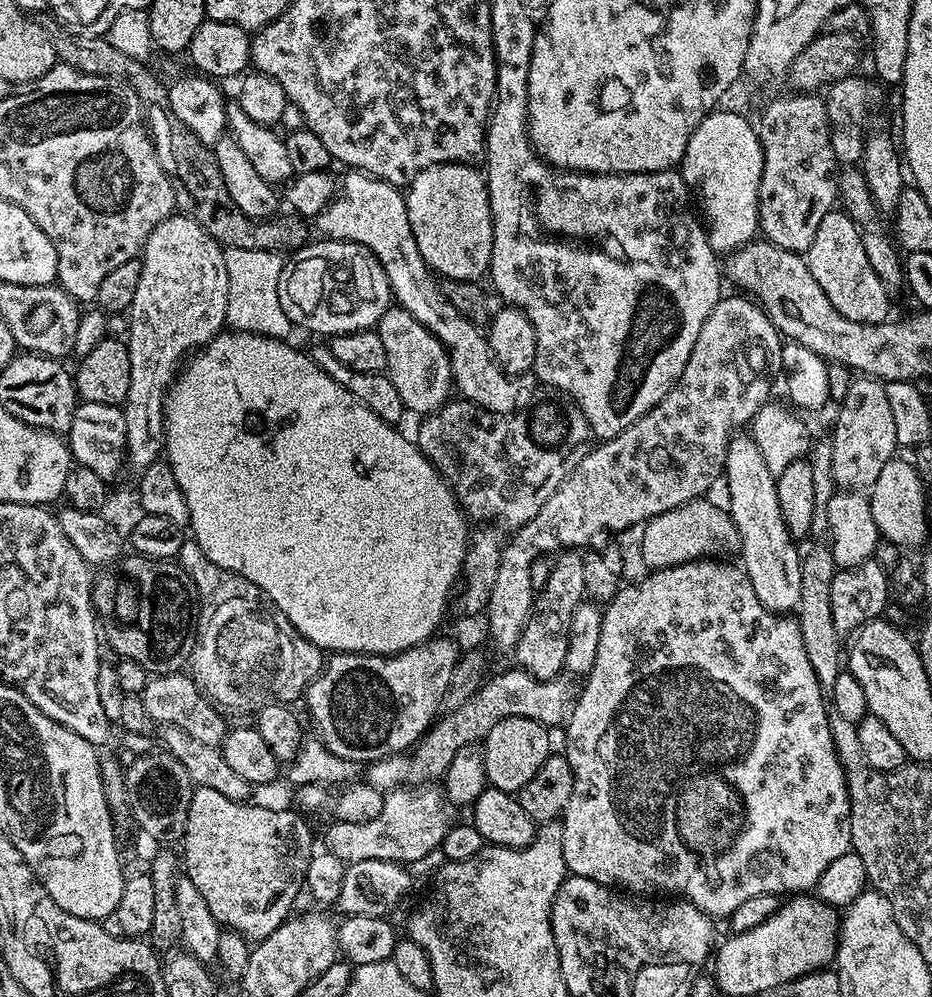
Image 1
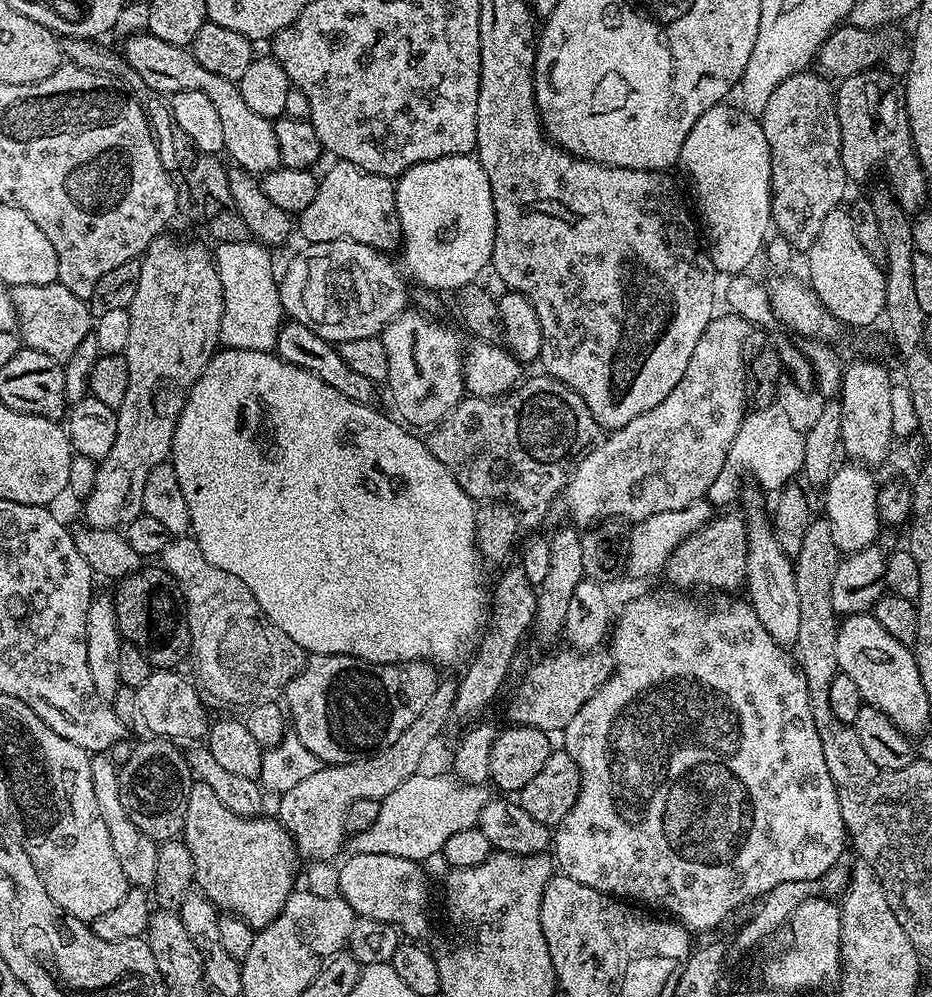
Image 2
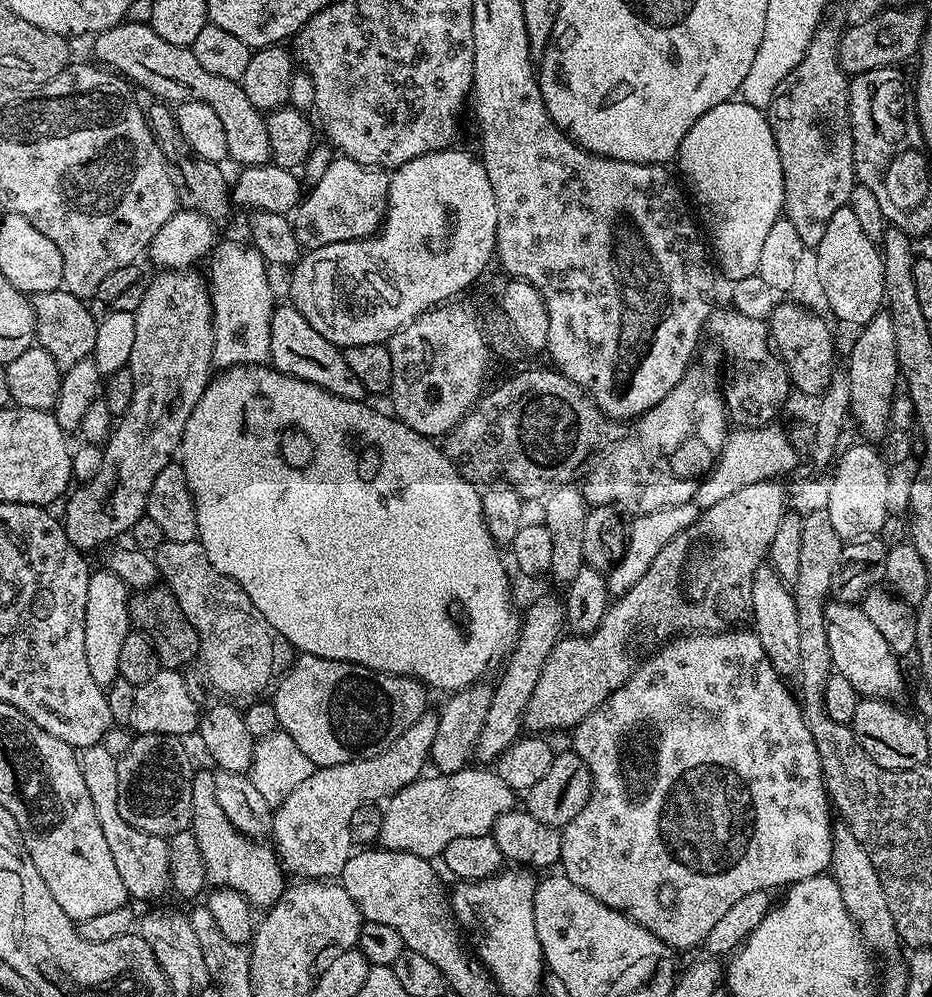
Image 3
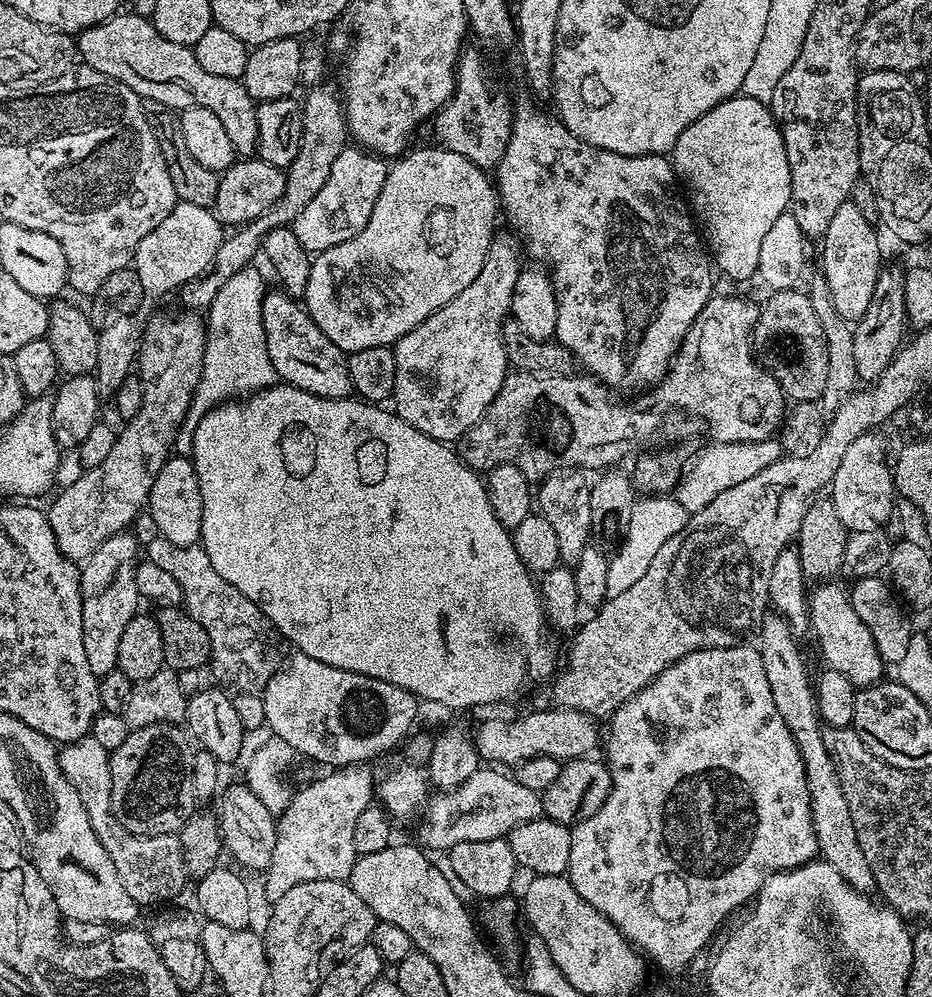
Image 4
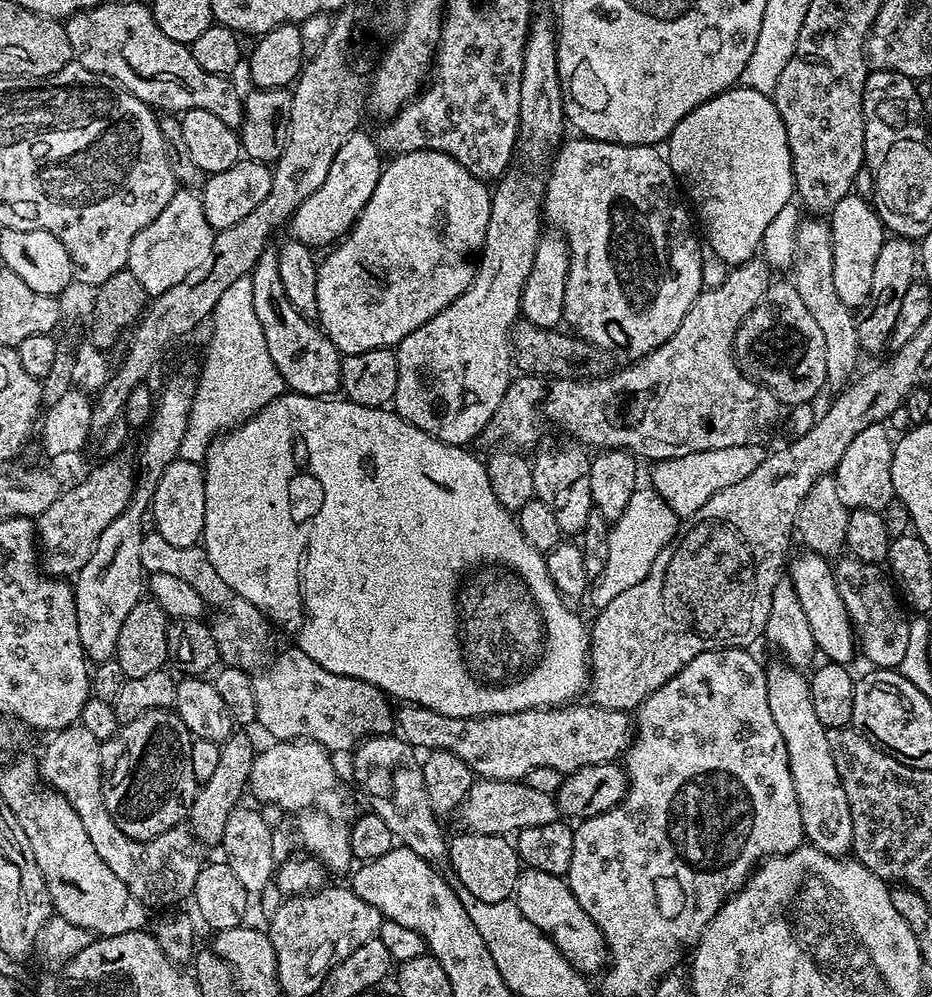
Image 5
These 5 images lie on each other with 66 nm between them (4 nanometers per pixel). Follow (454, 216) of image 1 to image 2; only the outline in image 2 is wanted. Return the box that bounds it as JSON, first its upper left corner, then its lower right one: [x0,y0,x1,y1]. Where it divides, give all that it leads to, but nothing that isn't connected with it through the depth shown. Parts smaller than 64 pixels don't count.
[395,155,496,293]

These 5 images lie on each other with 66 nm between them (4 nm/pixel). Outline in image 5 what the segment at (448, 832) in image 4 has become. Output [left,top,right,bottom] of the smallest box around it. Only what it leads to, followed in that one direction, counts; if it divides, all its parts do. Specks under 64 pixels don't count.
[458,778,561,836]

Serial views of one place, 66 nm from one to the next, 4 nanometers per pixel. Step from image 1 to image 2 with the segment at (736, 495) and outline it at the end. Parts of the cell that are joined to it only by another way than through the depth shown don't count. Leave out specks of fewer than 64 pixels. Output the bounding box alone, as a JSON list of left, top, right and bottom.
[746,508,798,646]

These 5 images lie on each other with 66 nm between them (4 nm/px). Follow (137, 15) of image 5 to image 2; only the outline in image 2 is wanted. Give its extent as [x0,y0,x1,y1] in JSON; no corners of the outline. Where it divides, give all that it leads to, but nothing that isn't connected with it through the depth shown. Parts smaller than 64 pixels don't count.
[122,34,281,174]

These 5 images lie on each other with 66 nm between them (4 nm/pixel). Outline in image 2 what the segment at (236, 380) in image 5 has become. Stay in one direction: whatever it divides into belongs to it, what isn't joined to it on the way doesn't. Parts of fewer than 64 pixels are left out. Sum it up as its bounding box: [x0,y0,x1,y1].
[214,238,286,351]

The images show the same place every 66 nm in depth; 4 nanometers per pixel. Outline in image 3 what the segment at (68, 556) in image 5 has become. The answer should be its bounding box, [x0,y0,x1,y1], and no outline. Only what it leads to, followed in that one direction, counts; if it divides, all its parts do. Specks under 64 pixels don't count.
[62,268,214,550]

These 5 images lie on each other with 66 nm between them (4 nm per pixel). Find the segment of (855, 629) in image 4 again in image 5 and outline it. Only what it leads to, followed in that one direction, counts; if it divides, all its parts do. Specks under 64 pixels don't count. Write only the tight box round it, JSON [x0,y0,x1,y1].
[786,550,858,665]

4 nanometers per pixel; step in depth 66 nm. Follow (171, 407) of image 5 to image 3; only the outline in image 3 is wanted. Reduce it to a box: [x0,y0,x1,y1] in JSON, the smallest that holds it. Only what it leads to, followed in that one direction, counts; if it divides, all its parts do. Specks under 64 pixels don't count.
[86,570,130,690]

